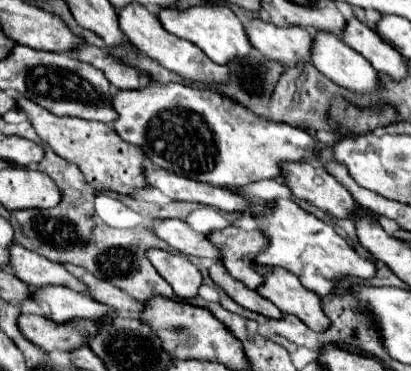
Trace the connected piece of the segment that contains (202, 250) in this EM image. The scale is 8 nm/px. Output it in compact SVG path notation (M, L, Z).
M156 219L154 221L154 233L164 239L172 249L184 253L184 255L194 255L194 257L208 257L214 263L220 263L220 249L212 245L212 241L194 229L190 229L184 221L180 219Z

